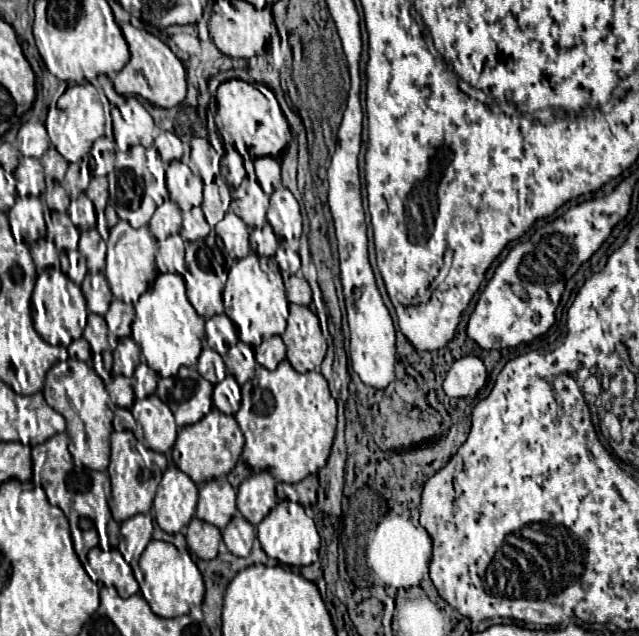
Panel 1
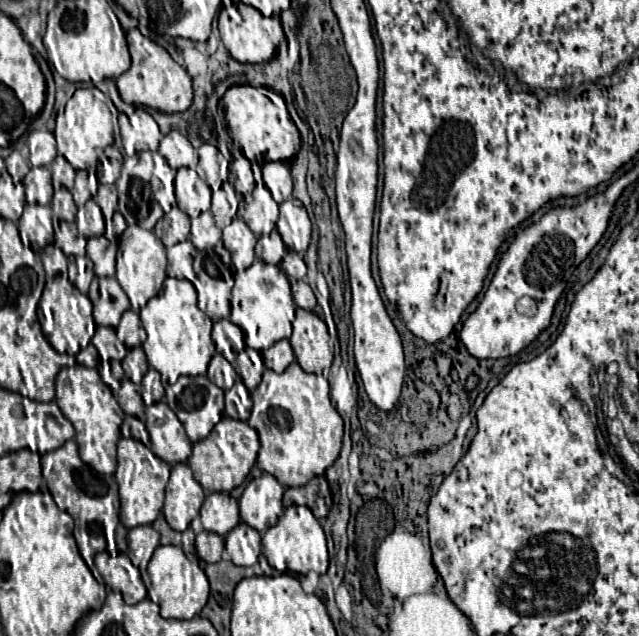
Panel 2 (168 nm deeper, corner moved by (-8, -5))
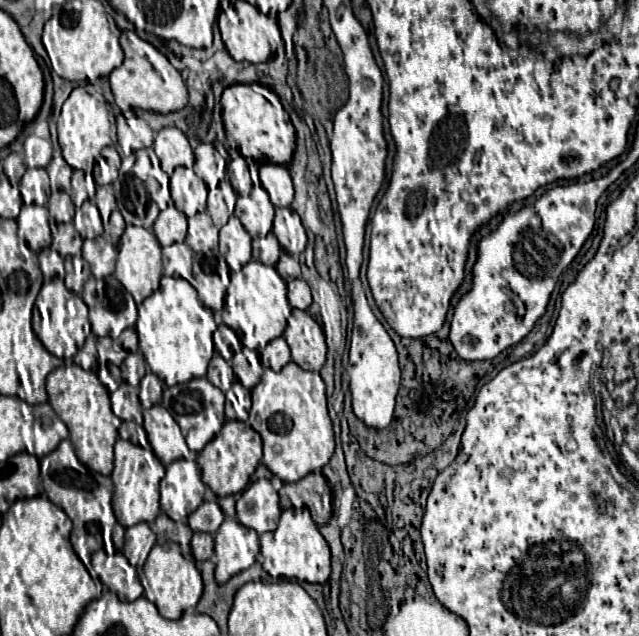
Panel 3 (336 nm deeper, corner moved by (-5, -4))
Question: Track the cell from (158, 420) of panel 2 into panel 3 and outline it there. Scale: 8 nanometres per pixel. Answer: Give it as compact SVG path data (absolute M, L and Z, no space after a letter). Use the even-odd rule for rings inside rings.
M155 404L153 408L145 410L143 416L145 416L143 428L147 432L147 440L149 440L155 456L165 466L179 458L195 460L195 454L187 448L177 422L161 404Z

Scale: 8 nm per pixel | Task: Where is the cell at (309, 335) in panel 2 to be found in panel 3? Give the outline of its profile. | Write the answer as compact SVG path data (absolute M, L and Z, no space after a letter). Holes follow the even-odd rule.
M292 309L283 338L291 348L291 360L297 366L311 372L321 370L327 352L325 334L305 310Z

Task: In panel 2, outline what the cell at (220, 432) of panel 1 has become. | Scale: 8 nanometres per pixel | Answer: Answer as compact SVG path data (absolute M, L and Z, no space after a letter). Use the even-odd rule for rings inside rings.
M222 417L222 421L212 429L212 433L206 439L194 443L188 465L194 471L194 477L204 491L216 491L216 493L232 491L234 487L244 483L246 475L256 463L258 449L260 449L260 441L256 429L252 429L248 423L240 419Z

